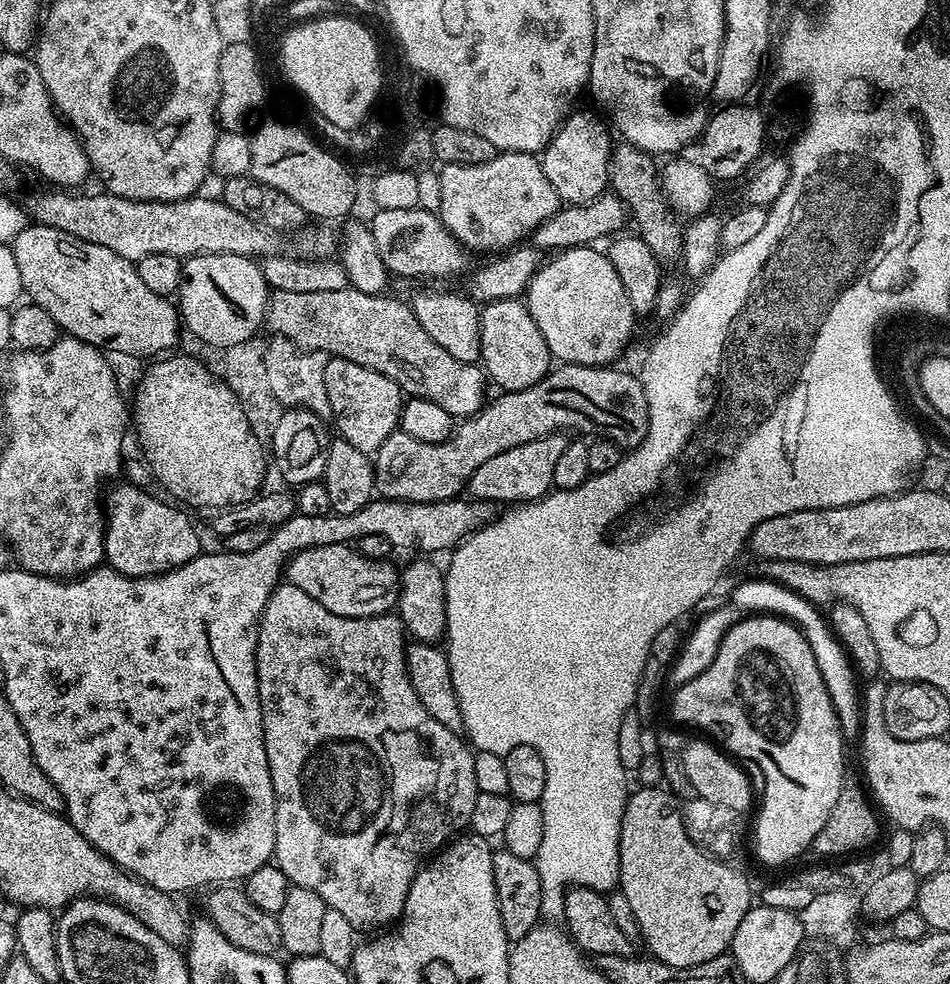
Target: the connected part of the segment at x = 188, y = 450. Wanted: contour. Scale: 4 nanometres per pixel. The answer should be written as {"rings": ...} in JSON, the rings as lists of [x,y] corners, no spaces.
{"rings":[[[168,354],[149,364],[152,365],[145,370],[141,380],[139,377],[135,385],[136,401],[131,401],[130,404],[130,420],[134,425],[134,436],[136,432],[140,439],[140,452],[152,468],[153,477],[158,484],[160,482],[169,492],[169,497],[177,496],[172,498],[181,505],[189,504],[184,505],[189,509],[223,510],[232,508],[235,504],[246,504],[255,500],[261,491],[260,483],[264,480],[266,448],[254,436],[234,390],[219,380],[195,356]]]}

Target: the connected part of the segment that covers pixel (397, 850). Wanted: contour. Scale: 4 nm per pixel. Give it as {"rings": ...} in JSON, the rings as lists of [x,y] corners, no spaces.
{"rings":[[[287,582],[276,585],[260,619],[260,633],[256,643],[256,681],[264,723],[266,762],[270,766],[270,778],[274,782],[276,795],[274,863],[282,870],[282,874],[286,874],[289,885],[314,890],[314,894],[318,894],[318,898],[322,898],[327,907],[338,910],[338,914],[342,914],[350,922],[350,926],[358,930],[380,927],[383,929],[399,921],[404,914],[404,903],[410,886],[416,881],[420,869],[425,867],[429,857],[439,853],[453,837],[468,828],[477,793],[473,749],[468,749],[469,745],[457,733],[446,730],[442,722],[430,718],[426,706],[418,702],[418,694],[414,694],[414,686],[410,686],[405,651],[406,633],[399,615],[346,618],[330,614],[330,610],[326,610],[322,602],[314,602],[310,594],[298,590],[298,586]]]}

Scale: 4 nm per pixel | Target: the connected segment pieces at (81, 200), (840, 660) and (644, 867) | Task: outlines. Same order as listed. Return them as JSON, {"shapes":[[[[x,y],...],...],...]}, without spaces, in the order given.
{"shapes":[[[[68,190],[48,191],[52,192],[32,192],[22,200],[22,207],[29,221],[45,224],[54,230],[62,230],[82,242],[94,242],[94,246],[106,246],[106,250],[114,250],[114,254],[133,262],[146,258],[148,254],[170,254],[181,258],[206,254],[234,254],[260,258],[273,251],[273,237],[253,222],[247,214],[238,214],[238,210],[226,206],[220,198],[207,200],[204,194],[197,194],[187,200],[163,204],[160,200],[127,200],[111,194],[71,196],[68,193],[71,191]]],[[[767,578],[742,581],[730,598],[745,614],[775,614],[798,625],[800,631],[808,639],[810,650],[814,650],[814,662],[818,662],[818,670],[822,670],[822,682],[826,682],[826,690],[830,690],[830,702],[836,711],[840,731],[848,738],[859,737],[862,731],[862,692],[859,687],[856,689],[858,673],[852,661],[848,659],[848,654],[840,641],[833,636],[825,617],[821,613],[819,616],[816,613],[819,611],[802,599],[797,592],[791,592],[783,584],[775,583]]],[[[637,787],[629,795],[624,813],[622,814],[622,830],[620,831],[620,883],[619,891],[626,894],[626,902],[630,902],[630,910],[634,910],[634,918],[640,927],[640,940],[649,948],[651,955],[663,962],[671,968],[693,968],[702,962],[710,962],[710,958],[718,958],[725,955],[731,949],[732,939],[738,930],[738,926],[742,926],[742,918],[746,918],[748,909],[753,907],[752,888],[748,885],[748,880],[736,868],[731,868],[731,863],[725,862],[723,859],[716,859],[715,856],[709,855],[699,845],[694,843],[687,836],[686,826],[683,825],[681,809],[678,804],[672,801],[672,796],[668,792],[664,792],[663,787],[646,788]]]]}

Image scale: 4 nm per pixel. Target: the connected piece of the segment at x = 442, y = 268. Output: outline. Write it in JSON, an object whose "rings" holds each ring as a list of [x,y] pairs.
{"rings":[[[419,206],[410,210],[386,210],[381,208],[373,211],[370,227],[374,234],[374,246],[378,246],[378,254],[382,262],[386,262],[389,273],[393,277],[409,276],[412,280],[440,280],[443,276],[456,276],[468,264],[469,253],[464,245],[460,244],[446,230],[446,226],[440,221],[439,215],[435,212],[427,212]]]}

